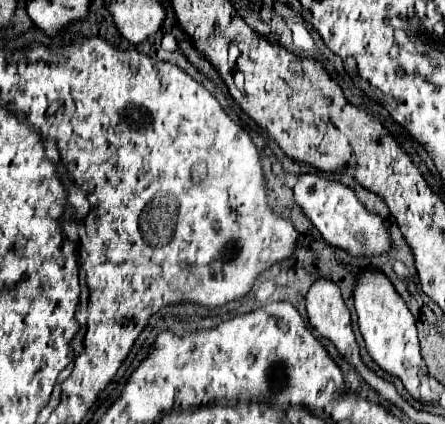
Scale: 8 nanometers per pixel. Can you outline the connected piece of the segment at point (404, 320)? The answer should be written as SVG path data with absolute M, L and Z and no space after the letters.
M365 270L357 278L359 280L355 286L355 308L359 316L359 330L363 334L369 356L385 372L397 376L415 400L421 400L421 380L423 376L427 376L427 368L419 352L419 338L413 314L409 312L403 298L395 292L393 284L381 272Z

